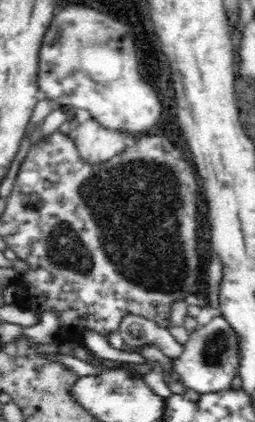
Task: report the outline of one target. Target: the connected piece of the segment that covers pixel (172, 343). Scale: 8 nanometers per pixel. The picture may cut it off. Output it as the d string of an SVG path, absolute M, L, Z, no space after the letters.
M125 314L117 328L124 342L132 347L144 344L155 344L168 357L177 359L183 351L166 327L156 325L156 321L148 320L136 314Z

